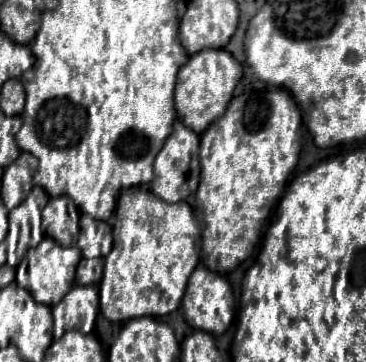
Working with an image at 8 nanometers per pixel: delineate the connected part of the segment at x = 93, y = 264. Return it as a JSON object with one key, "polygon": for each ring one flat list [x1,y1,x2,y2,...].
{"polygon":[[82,259,76,269,76,283,78,285,98,285,102,281,104,259]]}

